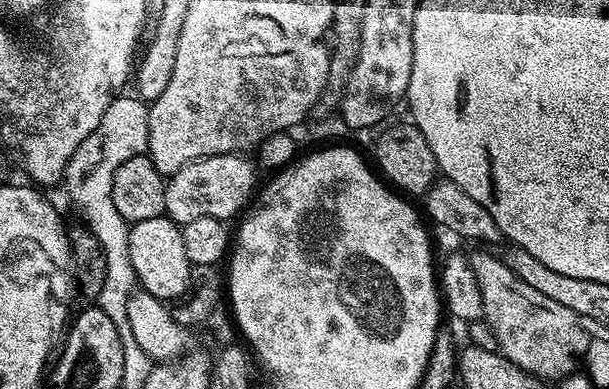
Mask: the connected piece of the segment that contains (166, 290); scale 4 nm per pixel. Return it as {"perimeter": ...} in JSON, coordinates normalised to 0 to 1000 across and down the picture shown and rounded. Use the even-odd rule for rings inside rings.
{"perimeter":[[[271,555],[250,566],[230,566],[215,578],[210,596],[210,650],[217,656],[217,689],[225,733],[266,779],[292,766],[309,733],[312,671],[302,648],[299,581]]]}

